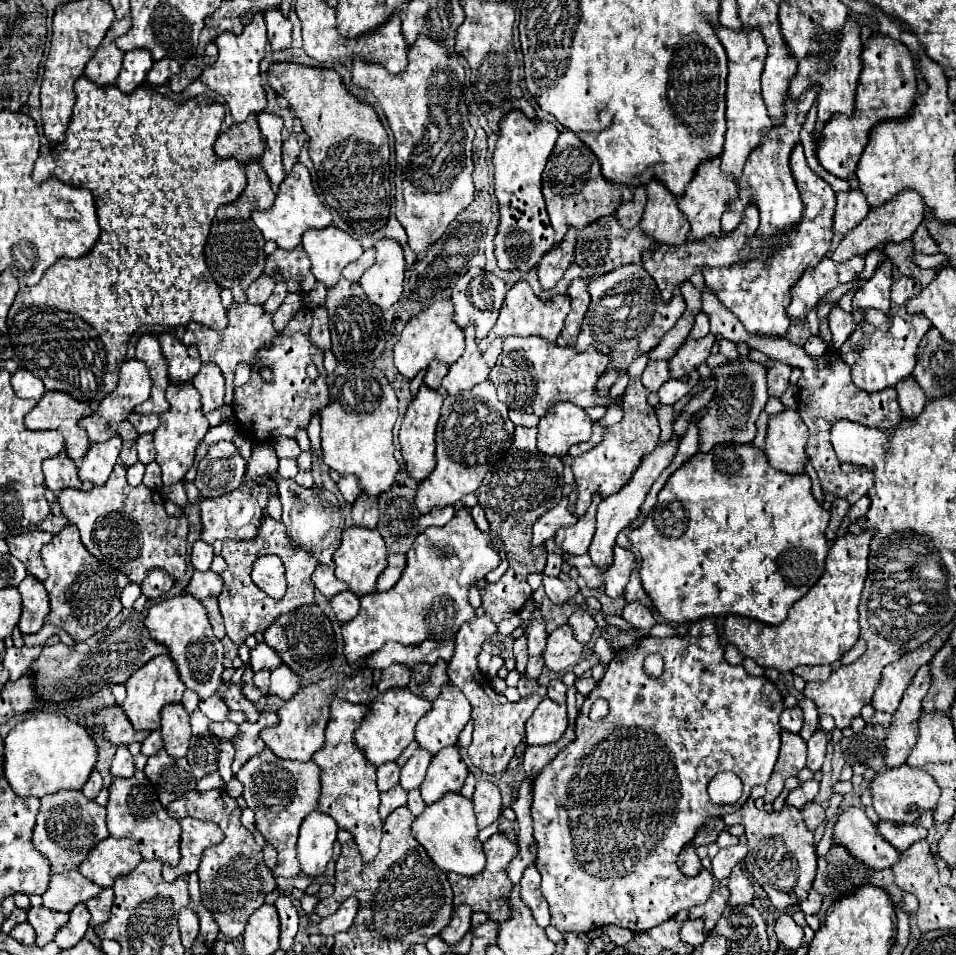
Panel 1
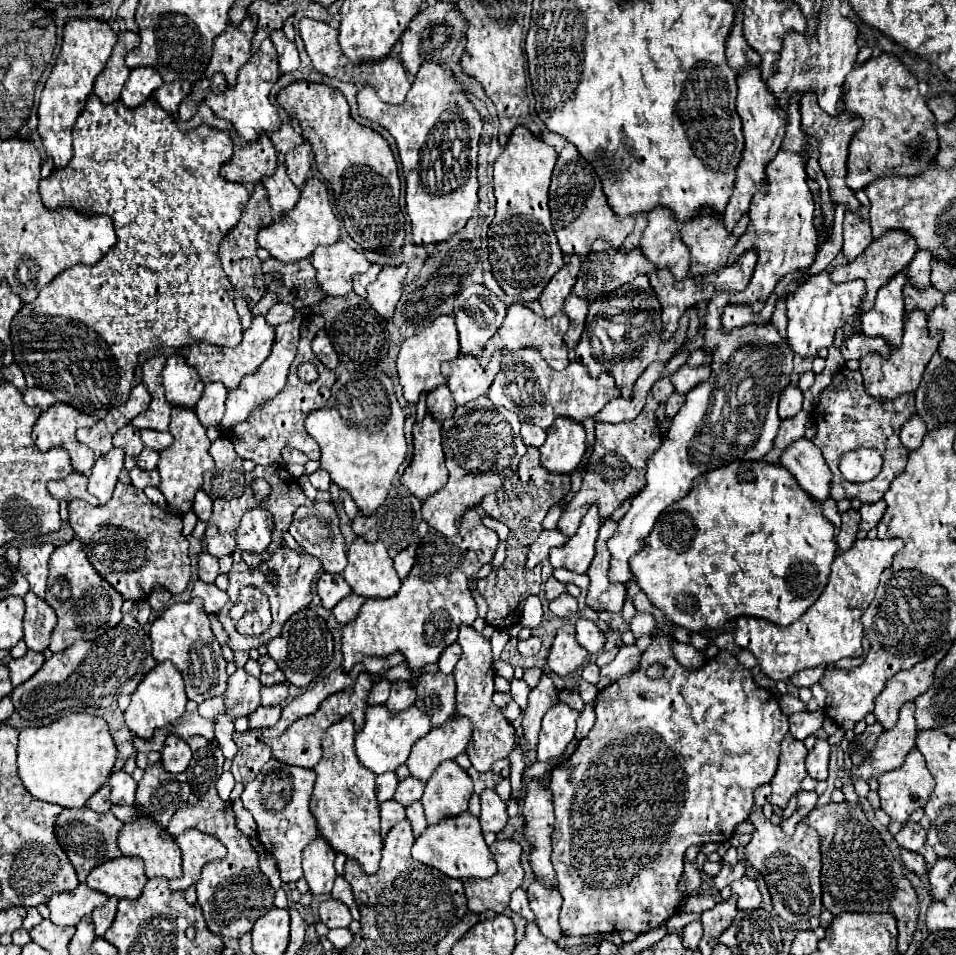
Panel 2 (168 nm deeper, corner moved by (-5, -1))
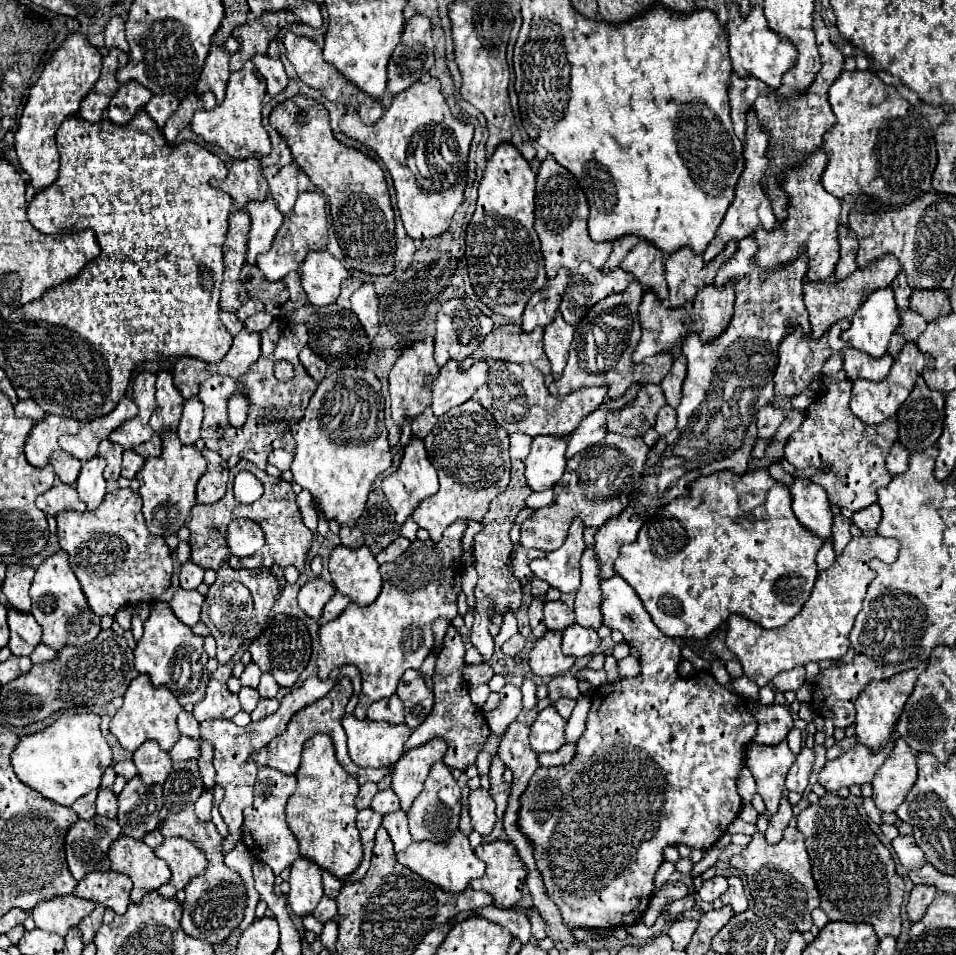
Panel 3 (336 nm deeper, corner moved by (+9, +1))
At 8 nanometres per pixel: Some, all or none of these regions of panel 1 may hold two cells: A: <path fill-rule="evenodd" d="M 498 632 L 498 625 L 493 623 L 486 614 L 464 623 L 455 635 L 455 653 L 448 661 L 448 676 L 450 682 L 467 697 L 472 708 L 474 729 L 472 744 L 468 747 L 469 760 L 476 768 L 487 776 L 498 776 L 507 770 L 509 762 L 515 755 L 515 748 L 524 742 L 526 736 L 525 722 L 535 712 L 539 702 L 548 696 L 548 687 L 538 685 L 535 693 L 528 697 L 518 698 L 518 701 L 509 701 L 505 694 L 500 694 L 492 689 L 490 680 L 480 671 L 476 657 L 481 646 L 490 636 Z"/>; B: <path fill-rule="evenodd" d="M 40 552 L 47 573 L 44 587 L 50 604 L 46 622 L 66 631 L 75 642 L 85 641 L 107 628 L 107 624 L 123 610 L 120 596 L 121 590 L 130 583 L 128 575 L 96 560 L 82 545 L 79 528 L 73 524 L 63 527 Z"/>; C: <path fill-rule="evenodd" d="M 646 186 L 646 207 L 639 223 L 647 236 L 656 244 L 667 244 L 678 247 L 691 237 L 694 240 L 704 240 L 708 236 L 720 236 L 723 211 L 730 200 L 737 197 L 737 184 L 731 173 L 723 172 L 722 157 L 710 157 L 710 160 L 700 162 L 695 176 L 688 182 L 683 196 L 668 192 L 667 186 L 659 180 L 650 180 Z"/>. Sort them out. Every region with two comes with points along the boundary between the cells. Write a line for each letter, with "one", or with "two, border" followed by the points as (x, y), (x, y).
A: one
B: one
C: two, border (678, 196), (677, 206), (686, 217), (687, 223), (690, 226), (691, 236)

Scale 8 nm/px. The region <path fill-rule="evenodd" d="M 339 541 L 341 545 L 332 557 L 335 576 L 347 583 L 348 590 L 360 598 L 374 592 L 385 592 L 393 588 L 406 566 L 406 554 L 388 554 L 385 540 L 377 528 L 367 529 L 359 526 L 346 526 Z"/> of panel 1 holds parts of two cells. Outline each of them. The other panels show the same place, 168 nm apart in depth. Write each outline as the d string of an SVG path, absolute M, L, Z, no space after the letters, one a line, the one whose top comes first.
M346 526L339 541L341 545L335 550L332 557L335 576L347 583L348 590L356 593L360 598L363 595L376 592L377 578L385 570L388 551L383 536L377 528L367 529L359 526Z
M406 554L387 556L387 565L377 578L376 592L385 592L393 588L406 566Z

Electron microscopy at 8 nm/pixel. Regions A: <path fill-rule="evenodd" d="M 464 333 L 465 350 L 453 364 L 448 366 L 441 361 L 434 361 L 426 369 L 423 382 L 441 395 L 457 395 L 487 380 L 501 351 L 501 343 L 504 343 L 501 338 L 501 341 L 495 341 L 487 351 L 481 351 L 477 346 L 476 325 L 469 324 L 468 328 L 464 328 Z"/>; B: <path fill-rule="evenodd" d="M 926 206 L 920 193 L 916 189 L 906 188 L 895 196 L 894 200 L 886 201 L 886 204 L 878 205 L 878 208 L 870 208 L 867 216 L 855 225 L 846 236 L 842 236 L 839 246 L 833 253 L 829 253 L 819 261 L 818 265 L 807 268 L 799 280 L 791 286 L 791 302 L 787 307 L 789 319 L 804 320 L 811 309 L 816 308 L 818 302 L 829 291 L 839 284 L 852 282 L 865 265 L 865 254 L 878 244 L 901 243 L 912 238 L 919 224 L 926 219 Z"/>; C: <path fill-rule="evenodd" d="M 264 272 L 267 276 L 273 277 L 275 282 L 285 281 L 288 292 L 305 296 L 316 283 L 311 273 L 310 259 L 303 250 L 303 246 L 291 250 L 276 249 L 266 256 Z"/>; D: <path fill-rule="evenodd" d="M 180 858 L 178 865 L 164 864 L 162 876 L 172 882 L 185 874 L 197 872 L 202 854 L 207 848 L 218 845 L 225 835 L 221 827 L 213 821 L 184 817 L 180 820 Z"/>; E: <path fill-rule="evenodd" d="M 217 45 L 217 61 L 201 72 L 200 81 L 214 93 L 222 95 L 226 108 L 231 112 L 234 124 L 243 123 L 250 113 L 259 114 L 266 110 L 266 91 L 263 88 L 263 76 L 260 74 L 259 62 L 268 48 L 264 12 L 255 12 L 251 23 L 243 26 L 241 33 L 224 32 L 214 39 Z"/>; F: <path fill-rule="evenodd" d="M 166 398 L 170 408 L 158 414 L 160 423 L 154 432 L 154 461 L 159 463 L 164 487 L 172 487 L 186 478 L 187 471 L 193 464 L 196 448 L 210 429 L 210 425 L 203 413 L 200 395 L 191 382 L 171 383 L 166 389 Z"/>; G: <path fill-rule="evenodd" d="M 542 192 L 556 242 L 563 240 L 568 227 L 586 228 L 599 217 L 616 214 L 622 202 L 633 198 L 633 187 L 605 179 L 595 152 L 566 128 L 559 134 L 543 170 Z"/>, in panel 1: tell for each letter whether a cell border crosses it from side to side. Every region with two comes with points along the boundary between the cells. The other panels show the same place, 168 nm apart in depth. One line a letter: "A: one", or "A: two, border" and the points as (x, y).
A: two, border (449, 366), (440, 382), (446, 393)
B: two, border (829, 254), (833, 259), (840, 262), (854, 255), (863, 256)
C: one
D: one
E: one
F: one
G: one

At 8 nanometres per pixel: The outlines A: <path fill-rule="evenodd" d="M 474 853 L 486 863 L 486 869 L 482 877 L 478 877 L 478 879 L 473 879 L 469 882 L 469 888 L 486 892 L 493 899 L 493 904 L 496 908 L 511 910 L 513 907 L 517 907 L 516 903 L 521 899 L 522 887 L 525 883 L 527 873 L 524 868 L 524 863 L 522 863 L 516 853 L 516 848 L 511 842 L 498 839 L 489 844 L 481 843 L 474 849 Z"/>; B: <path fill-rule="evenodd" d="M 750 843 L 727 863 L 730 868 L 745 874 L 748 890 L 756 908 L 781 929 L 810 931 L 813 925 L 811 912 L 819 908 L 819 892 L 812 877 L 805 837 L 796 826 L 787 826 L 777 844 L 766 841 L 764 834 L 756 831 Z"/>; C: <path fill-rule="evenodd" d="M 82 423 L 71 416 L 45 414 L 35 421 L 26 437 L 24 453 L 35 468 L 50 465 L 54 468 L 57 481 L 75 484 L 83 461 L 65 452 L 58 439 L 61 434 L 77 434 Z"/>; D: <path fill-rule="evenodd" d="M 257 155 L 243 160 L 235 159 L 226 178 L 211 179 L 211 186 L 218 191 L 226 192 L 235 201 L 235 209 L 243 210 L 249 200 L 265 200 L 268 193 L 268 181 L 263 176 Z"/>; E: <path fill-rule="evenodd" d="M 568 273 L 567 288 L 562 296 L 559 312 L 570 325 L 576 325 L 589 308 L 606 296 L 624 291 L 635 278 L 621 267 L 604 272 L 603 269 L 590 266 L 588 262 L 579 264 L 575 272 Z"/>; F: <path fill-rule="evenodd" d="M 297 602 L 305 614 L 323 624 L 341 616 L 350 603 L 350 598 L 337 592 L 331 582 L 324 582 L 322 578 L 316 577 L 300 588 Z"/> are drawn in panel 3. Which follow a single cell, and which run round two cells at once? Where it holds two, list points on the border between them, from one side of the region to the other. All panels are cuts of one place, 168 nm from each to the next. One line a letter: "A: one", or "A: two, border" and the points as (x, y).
A: one
B: one
C: one
D: one
E: one
F: two, border (336, 592), (321, 609), (320, 621)

